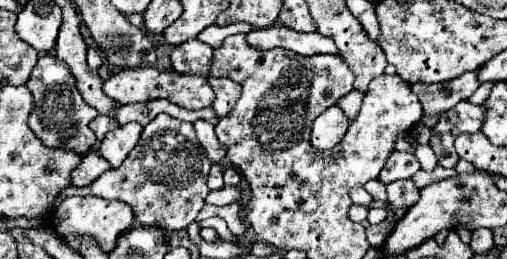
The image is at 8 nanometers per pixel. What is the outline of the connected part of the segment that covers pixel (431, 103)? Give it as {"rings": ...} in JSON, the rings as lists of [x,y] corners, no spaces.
{"rings":[[[466,71],[460,77],[450,79],[450,81],[434,83],[434,85],[418,83],[418,85],[412,85],[412,89],[418,95],[418,99],[422,101],[424,113],[436,115],[436,113],[448,111],[456,103],[468,99],[478,89],[478,85],[480,85],[478,71]]]}

